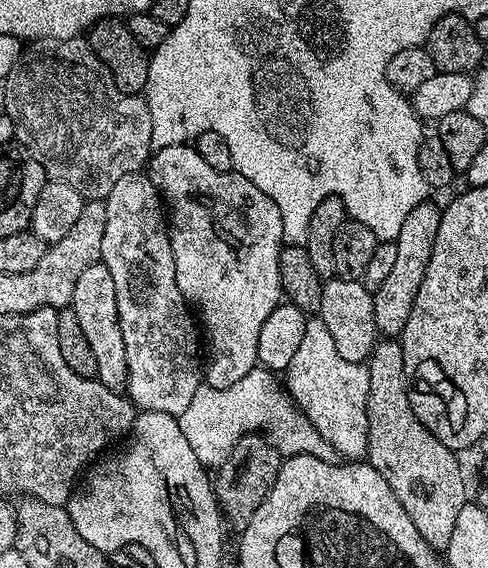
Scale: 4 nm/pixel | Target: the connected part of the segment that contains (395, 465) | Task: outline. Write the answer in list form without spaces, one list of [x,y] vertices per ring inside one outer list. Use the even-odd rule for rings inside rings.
[[[380,338],[372,348],[366,361],[369,372],[369,398],[368,398],[368,418],[369,418],[369,434],[368,448],[366,453],[367,463],[374,466],[374,470],[378,470],[378,474],[382,474],[382,478],[386,478],[386,482],[390,482],[390,490],[394,490],[394,498],[398,498],[398,502],[402,502],[402,510],[406,510],[406,514],[410,514],[410,522],[414,522],[414,527],[418,529],[418,534],[422,534],[422,538],[431,548],[437,550],[451,549],[450,534],[454,534],[454,522],[458,522],[458,510],[462,510],[462,506],[466,502],[464,496],[464,472],[460,469],[460,464],[456,461],[457,453],[451,448],[442,446],[442,442],[438,442],[438,438],[434,438],[434,434],[430,434],[430,430],[426,430],[426,426],[414,414],[414,410],[410,406],[410,398],[408,397],[408,379],[406,378],[406,358],[404,357],[404,346],[399,339],[396,338]]]

